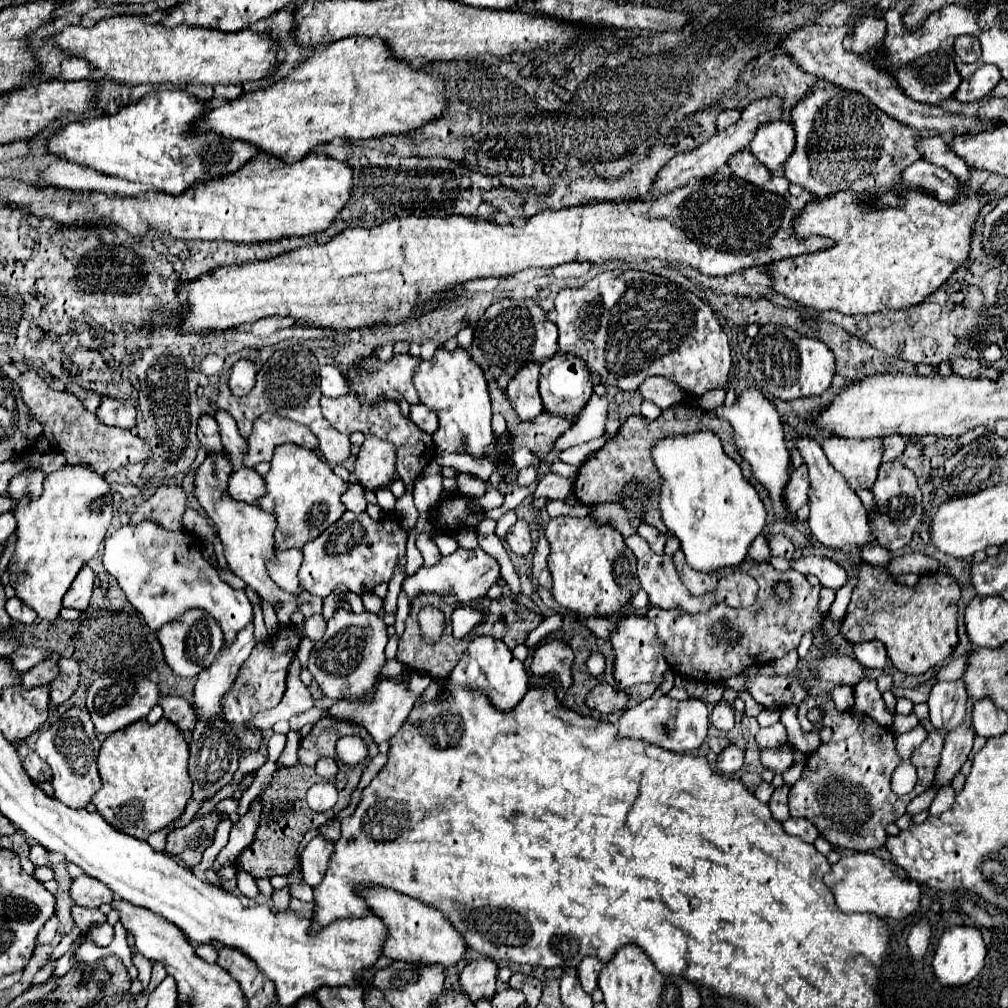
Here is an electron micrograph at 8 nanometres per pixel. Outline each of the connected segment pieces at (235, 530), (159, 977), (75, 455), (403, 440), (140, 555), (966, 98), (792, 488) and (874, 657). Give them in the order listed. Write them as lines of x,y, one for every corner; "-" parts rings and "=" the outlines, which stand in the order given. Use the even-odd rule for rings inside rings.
209,453
207,459
203,461
203,465
197,469
195,475
195,497
199,499
201,507
207,511
209,519
213,521
213,525
217,527
217,535
223,543
225,549
225,559
227,565
233,573
237,573
247,587
251,587
263,601
271,603
277,611
279,617
279,625
289,625
291,623
291,615
293,613
303,613
303,617
311,617
315,613
323,611
323,599
315,597
311,593
289,593
285,589
281,589
267,571
267,563
275,561
275,549
273,549
273,531
277,527
275,517
271,517
271,513
265,513
263,509
255,507
255,505
247,505
241,501
235,501
229,493
227,493
227,479
229,473
233,473
229,459
217,453
=
153,963
153,975
151,975
151,983
149,983
147,993
151,993
165,977
167,977
167,971
163,969
163,965
161,965
161,963
=
25,371
17,385
23,393
23,401
31,409
31,415
43,425
43,435
49,439
53,451
63,453
69,465
87,465
95,469
95,473
103,475
105,471
117,469
125,463
147,461
153,457
151,445
147,445
147,441
143,441
137,433
99,423
99,417
87,411
73,393
65,393
65,389
51,389
39,373
=
349,391
347,395
337,397
337,399
323,397
321,409
327,421
345,435
351,435
353,431
361,431
363,435
377,435
377,437
383,437
385,441
395,443
397,445
397,473
405,485
411,485
435,455
433,435
423,433
421,429
417,429
417,425
409,417
403,417
395,401
387,401
385,397
375,403
359,401
359,395
=
147,519
139,525
127,523
105,541
103,565
117,579
127,601
143,615
153,633
157,633
161,625
183,617
187,609
203,609
215,617
225,635
225,643
231,643
235,633
253,621
253,603
245,589
237,591
221,581
215,567
203,559
201,541
185,529
169,531
=
983,65
969,79
961,81
959,89
955,91
955,97
961,103
979,101
981,97
985,97
999,83
999,79
1001,79
999,67
995,67
995,65
=
801,465
789,479
789,485
785,489
785,501
791,509
791,513
795,513
801,505
807,503
807,493
809,493
809,477
807,477
807,467
=
867,641
867,643
857,643
855,645
855,655
857,659
871,669
885,671
889,667
889,657
885,651
885,645
881,641

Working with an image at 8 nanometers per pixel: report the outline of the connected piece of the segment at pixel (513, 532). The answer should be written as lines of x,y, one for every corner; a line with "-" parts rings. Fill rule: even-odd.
517,519
517,523
509,529
505,543
509,549
517,555
527,555
531,549
531,535
529,535
529,523
525,519

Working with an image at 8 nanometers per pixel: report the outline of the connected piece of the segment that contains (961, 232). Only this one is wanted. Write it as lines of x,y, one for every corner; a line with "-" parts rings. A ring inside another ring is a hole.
907,189
905,201
901,207
889,209
867,209
859,203
855,193
837,193
831,197
815,199
797,213
793,221
795,235
821,235
835,241
833,247
825,251
817,251
811,255
799,255
793,259
773,261
769,267
771,289
783,297
789,297
805,307
817,311
839,311
845,315
859,315
859,313
879,313
879,311
899,311
919,305
927,295
939,289
949,275
965,261
969,253
969,239
973,231
973,223
977,219
979,209
985,205
987,197
977,193
967,195
965,199
947,205
937,201
935,197
923,193
921,189

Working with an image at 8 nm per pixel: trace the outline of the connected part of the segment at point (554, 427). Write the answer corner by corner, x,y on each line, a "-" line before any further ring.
495,383
489,387
489,393
491,393
493,411
499,411
507,419
507,431
513,437
515,449
527,447
542,461
552,450
553,441
571,427
571,423
567,419
563,421
561,417
555,417
551,413
541,413
531,421
521,421
519,415
509,405
505,393
499,391

